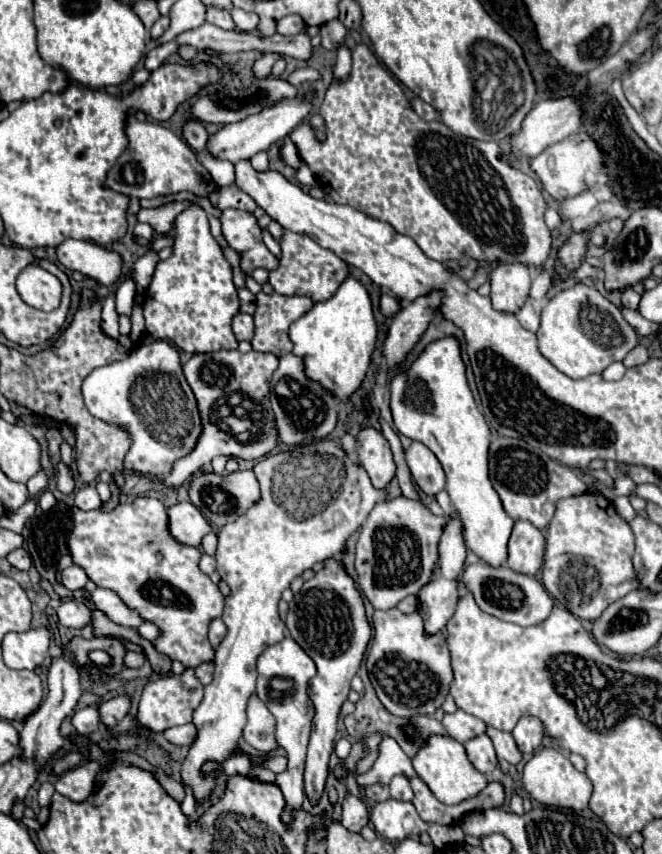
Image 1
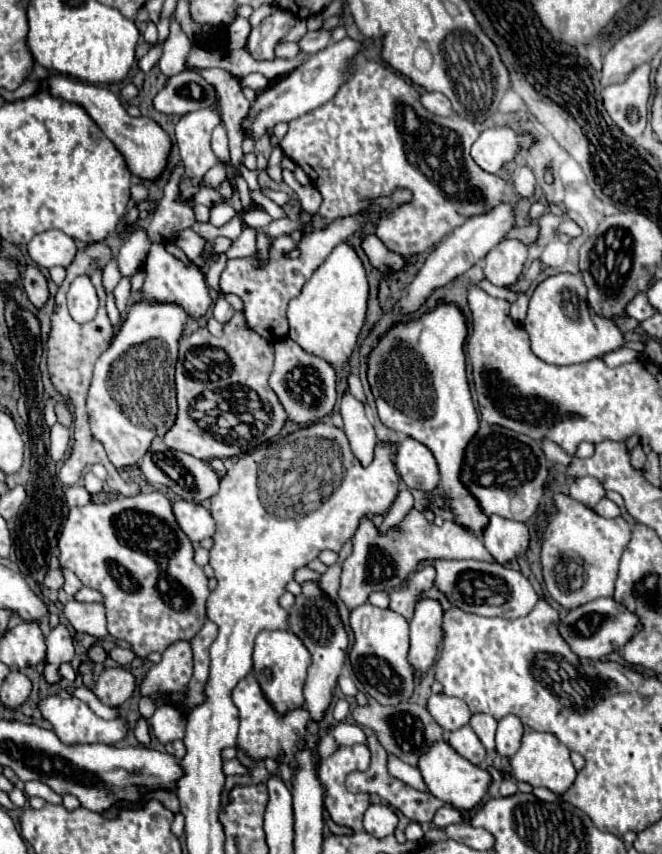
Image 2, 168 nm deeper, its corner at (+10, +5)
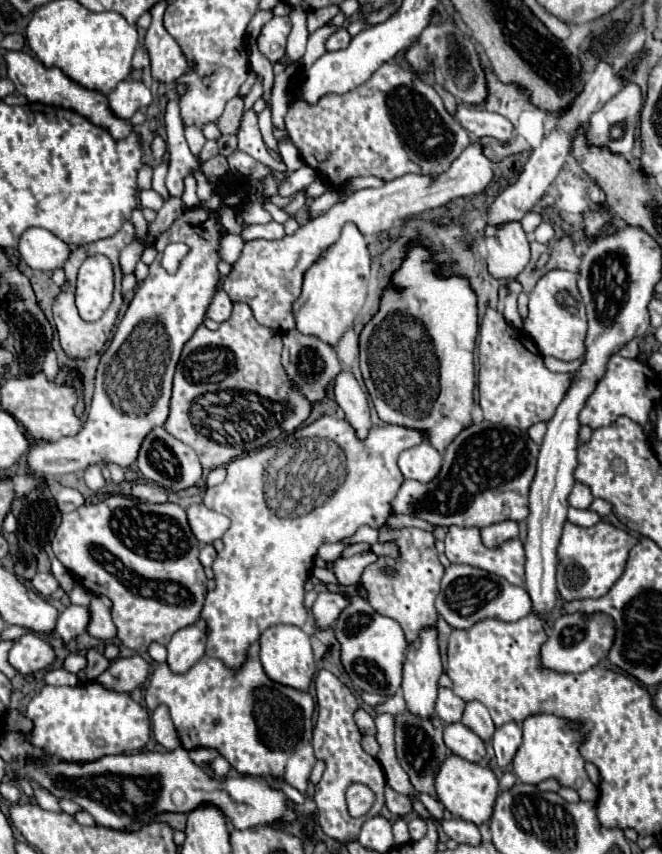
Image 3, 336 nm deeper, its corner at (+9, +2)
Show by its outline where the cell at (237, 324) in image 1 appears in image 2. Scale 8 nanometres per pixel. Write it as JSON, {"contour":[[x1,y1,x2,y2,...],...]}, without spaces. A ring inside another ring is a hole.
{"contour":[[219,297,215,303,213,303,213,317,219,321,219,323,227,323,231,317,233,317,235,309,231,307,231,303,225,299,225,297]]}

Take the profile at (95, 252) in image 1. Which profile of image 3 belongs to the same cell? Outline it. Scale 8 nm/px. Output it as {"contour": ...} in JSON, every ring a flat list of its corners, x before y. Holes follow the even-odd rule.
{"contour":[[28,228,20,238,18,252,30,268,52,272,64,268,70,246,44,228]]}

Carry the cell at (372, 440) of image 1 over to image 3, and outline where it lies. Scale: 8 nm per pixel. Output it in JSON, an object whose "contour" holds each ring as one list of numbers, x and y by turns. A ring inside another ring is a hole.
{"contour":[[342,370,336,376,336,380,334,380,334,396,336,396,338,406,344,410,346,420,356,430,358,438,366,438,366,434,372,428,370,408,368,408,366,394,362,392,360,384,356,382,356,378,350,372]]}

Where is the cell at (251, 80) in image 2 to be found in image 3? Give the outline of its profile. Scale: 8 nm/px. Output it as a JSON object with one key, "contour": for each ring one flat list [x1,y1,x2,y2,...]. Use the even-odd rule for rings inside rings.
{"contour":[[234,96,234,98,226,104,226,110,224,110,224,114,220,116,220,120,218,120,220,132,222,132,222,134,232,134,232,132,236,132,238,126,240,126,242,112,244,112,244,96]]}

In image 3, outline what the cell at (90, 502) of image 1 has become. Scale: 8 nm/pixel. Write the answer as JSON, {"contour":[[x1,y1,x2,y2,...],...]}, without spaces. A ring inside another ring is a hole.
{"contour":[[58,488,56,502,58,502,60,512,72,512,84,504,84,496,74,488]]}

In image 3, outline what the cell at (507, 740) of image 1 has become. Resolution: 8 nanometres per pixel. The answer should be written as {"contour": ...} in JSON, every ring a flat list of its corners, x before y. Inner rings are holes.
{"contour":[[468,702,466,704,462,724,468,726,472,732,476,732,484,742,492,740,492,734,496,730,496,726,494,726,494,722,490,718,490,712,480,702]]}

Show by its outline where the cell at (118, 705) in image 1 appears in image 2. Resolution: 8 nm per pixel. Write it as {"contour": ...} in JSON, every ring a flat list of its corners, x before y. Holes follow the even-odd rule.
{"contour":[[105,667,97,679,95,695,109,707,119,707,135,691,135,677,123,667]]}

